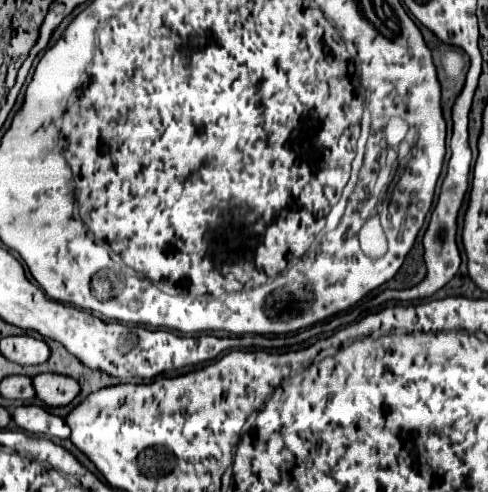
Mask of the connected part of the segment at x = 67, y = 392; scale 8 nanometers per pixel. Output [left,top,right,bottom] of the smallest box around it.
[32,374,80,408]

